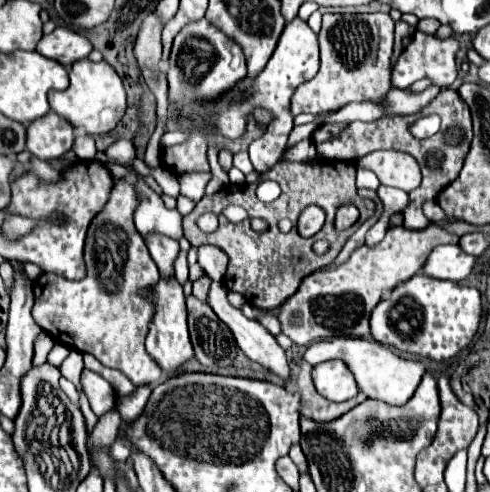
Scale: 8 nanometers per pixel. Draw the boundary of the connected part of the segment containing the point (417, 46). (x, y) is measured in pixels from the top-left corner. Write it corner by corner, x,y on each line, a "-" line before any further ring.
417,32
413,36
413,42
401,52
401,56
395,62
393,72
391,72
391,84
395,88
407,90
413,82
429,78
435,86
449,88
455,82
455,78
457,78
457,66
455,66
455,52
457,50
459,50
459,44
457,44
457,40
453,36
445,38
445,40
439,40
435,36

